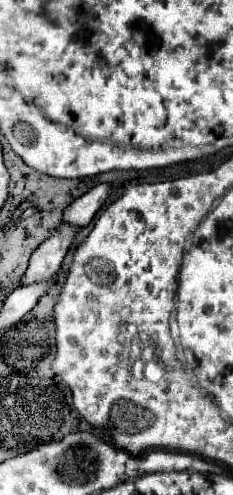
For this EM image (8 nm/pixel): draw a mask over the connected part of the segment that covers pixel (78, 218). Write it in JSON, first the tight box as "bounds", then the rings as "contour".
{"bounds":[64,183,110,227],"contour":[[[110,183],[92,187],[88,193],[84,193],[74,203],[70,203],[70,209],[64,211],[64,221],[70,225],[86,227],[92,221],[92,217],[96,215],[96,211],[104,205],[108,195],[110,195]]]}

